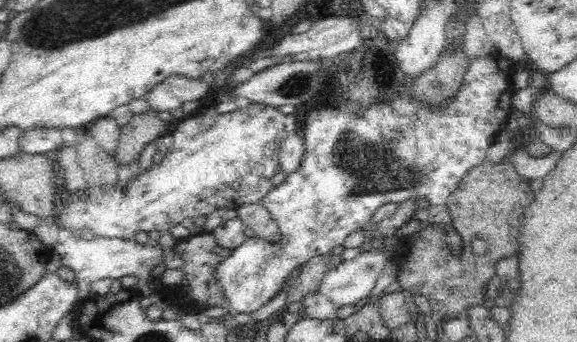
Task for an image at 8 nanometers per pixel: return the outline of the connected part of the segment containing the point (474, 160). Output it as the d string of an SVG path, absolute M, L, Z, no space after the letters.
M500 51L492 52L486 57L472 58L469 61L469 66L467 66L466 71L464 72L463 80L458 91L453 95L453 98L449 102L440 104L437 108L436 106L432 106L431 108L430 106L424 106L418 98L412 98L411 91L408 91L410 95L408 95L406 99L394 97L394 99L390 99L388 103L372 103L366 111L363 111L363 114L350 115L350 113L340 109L340 107L330 107L330 105L322 107L322 109L310 111L308 115L306 115L306 119L304 119L304 125L302 125L301 135L305 148L304 157L302 157L302 165L293 172L288 171L286 179L271 190L260 202L278 224L278 243L270 243L269 241L264 241L256 236L246 238L244 243L241 243L238 247L234 248L230 252L230 255L226 256L226 259L220 261L218 265L217 279L220 286L222 286L222 290L224 290L224 294L226 294L226 298L228 298L228 308L231 311L240 313L254 313L254 311L258 311L259 307L264 307L264 305L268 303L268 300L271 300L282 289L286 278L294 271L294 269L296 269L296 267L300 267L300 265L304 266L304 263L307 263L317 255L331 253L332 248L336 247L336 245L341 245L345 241L346 236L350 235L352 231L366 227L366 225L370 223L374 211L384 204L400 204L408 202L409 200L426 199L426 201L430 203L427 207L429 209L429 216L427 219L429 223L450 224L451 217L447 208L450 195L453 195L454 191L458 190L458 184L460 183L462 176L469 169L481 165L487 160L489 147L494 143L495 137L498 135L499 131L506 128L507 120L512 114L512 95L513 92L516 91L516 89L512 87L512 73L518 68L526 67L529 67L529 65L516 65L516 62L514 62L512 58L508 58L508 56L502 54Z

